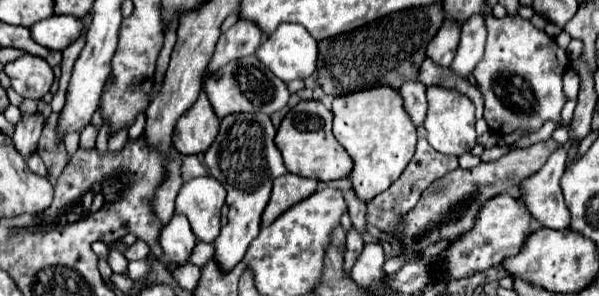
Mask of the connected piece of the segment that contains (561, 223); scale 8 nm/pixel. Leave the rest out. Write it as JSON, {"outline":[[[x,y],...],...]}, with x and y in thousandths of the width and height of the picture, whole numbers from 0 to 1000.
{"outline":[[[953,476],[943,483],[940,510],[927,510],[913,551],[890,598],[876,605],[866,625],[866,672],[880,686],[890,733],[920,774],[947,774],[950,767],[950,713],[940,679],[940,652],[933,632],[940,557],[947,537],[947,503]]]}

